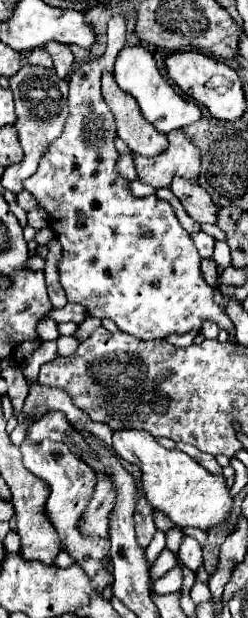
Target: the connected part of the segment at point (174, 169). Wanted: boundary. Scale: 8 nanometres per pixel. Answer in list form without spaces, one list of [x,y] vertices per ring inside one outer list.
[[[173,131],[167,135],[169,147],[157,157],[135,155],[135,167],[139,181],[153,185],[155,189],[171,185],[173,177],[183,177],[187,181],[197,181],[201,175],[201,151],[183,133]]]

